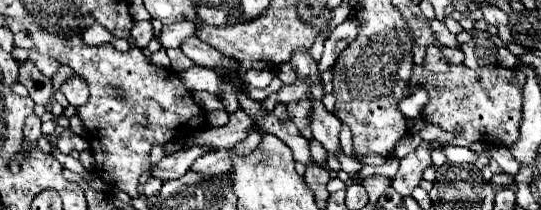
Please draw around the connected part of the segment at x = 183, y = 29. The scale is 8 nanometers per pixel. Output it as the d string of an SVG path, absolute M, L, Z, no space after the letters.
M181 21L181 23L173 23L173 25L163 25L161 35L157 39L159 39L159 43L161 43L163 49L169 49L169 47L177 49L179 43L187 35L195 35L195 25L187 23L187 21Z

